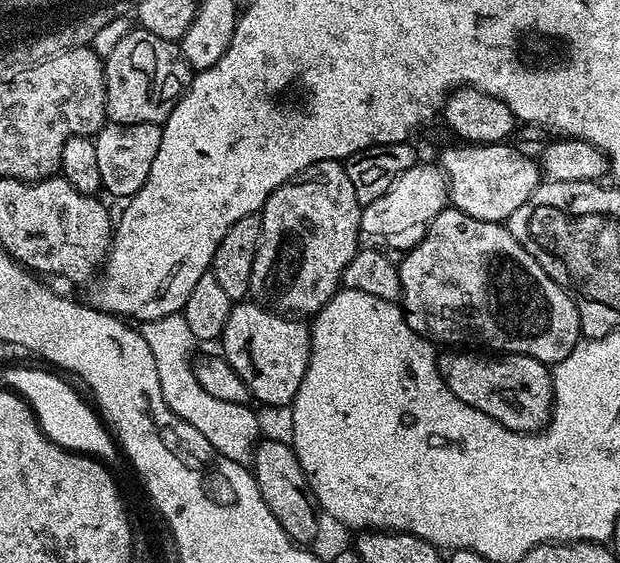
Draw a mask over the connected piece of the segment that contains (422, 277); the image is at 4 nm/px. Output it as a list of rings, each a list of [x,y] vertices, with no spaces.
[[[447,208],[440,211],[436,216],[436,220],[432,220],[426,235],[414,247],[405,251],[401,258],[397,263],[400,284],[402,285],[400,305],[402,313],[405,314],[408,320],[408,328],[412,328],[412,332],[416,332],[421,338],[428,338],[435,344],[447,342],[447,347],[450,348],[478,348],[474,346],[487,346],[490,349],[487,351],[490,352],[523,354],[524,356],[532,356],[536,360],[547,364],[557,364],[560,360],[564,360],[564,356],[568,356],[568,352],[572,352],[572,348],[576,348],[576,344],[580,341],[582,329],[578,319],[578,309],[573,300],[570,299],[570,294],[563,286],[556,284],[556,280],[552,280],[552,276],[548,276],[548,272],[544,272],[544,268],[540,268],[540,264],[536,264],[534,257],[514,239],[512,232],[501,222],[476,220],[464,212]]]

